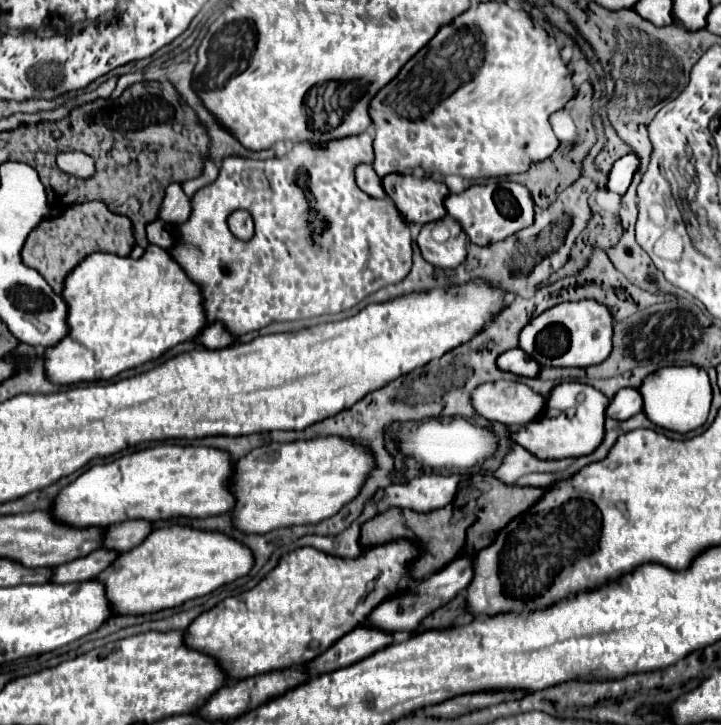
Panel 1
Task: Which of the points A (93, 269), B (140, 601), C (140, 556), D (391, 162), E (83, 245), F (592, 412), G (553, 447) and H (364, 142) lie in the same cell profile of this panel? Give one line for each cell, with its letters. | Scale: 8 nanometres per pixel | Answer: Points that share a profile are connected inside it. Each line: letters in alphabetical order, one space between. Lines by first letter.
A
B C
D
E
F G
H

